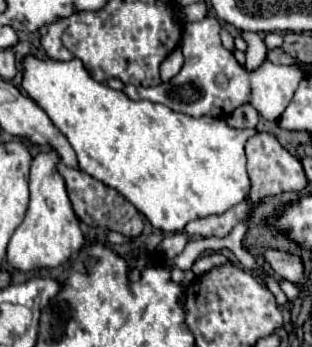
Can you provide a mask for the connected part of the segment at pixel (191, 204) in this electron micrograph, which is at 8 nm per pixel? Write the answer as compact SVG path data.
M26 55L22 59L22 89L44 109L50 121L70 141L78 155L80 169L104 185L120 191L140 213L146 215L154 227L164 233L182 231L186 223L202 215L220 215L234 203L240 203L250 191L244 143L248 137L256 135L256 129L232 129L226 127L224 119L194 119L160 103L146 99L132 101L124 91L114 91L106 83L94 81L80 59L44 61L36 55Z

